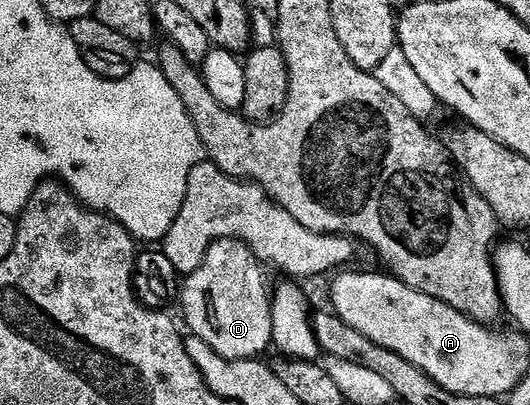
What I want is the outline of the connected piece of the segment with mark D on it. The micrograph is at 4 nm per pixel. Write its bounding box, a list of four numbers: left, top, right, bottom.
[181,239,273,361]

